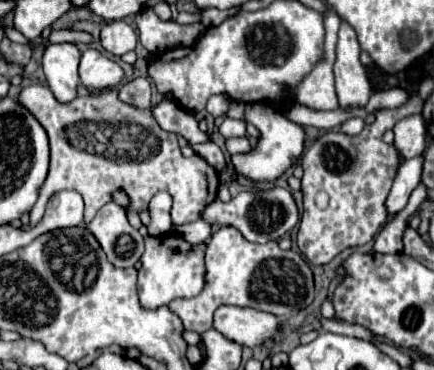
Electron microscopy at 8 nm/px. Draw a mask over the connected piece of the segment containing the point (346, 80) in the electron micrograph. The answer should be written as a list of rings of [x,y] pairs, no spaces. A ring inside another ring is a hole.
[[[341,21],[339,41],[337,41],[337,57],[333,63],[335,73],[335,89],[339,97],[339,105],[365,105],[371,97],[371,83],[367,79],[365,67],[359,61],[359,41],[353,27]]]

